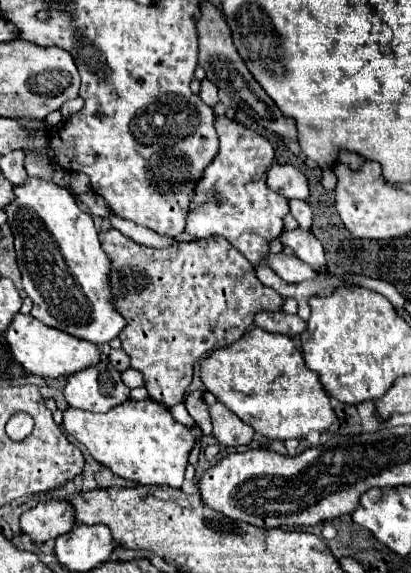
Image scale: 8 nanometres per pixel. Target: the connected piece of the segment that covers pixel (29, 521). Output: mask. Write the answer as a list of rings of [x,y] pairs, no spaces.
[[[68,500],[40,502],[20,516],[20,526],[34,542],[44,544],[74,528],[74,508]]]

